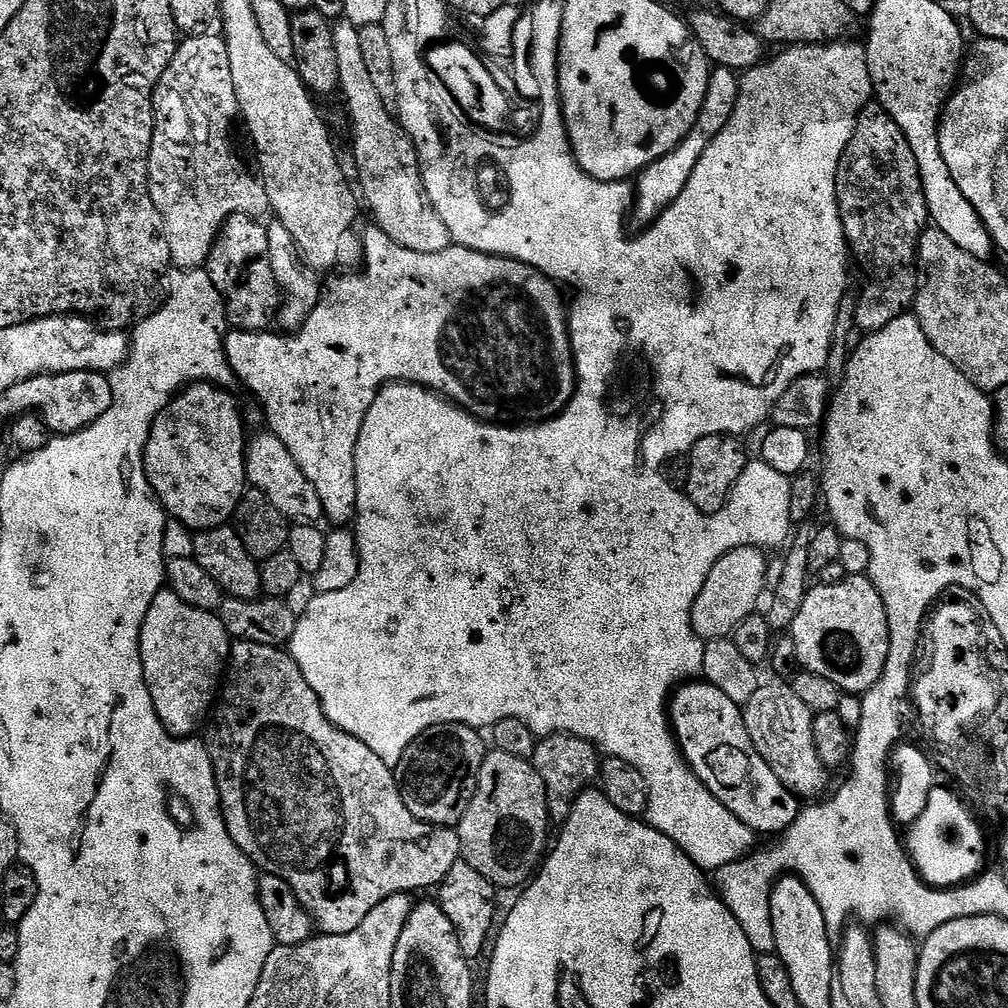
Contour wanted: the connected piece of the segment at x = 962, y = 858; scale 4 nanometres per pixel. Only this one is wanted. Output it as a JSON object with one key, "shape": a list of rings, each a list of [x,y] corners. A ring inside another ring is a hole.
{"shape":[[[944,786],[944,794],[940,794],[938,789],[934,792],[934,796],[936,798],[930,798],[930,806],[924,818],[920,820],[916,832],[912,832],[912,838],[910,838],[912,852],[916,852],[918,864],[922,868],[918,882],[924,884],[926,888],[932,888],[934,884],[948,884],[954,890],[960,890],[966,886],[966,878],[982,880],[984,876],[988,876],[988,870],[992,870],[993,866],[974,866],[974,868],[968,866],[968,856],[974,856],[976,852],[986,852],[986,845],[990,843],[990,840],[983,827],[974,830],[977,817],[971,812],[973,809],[958,799],[957,793],[951,787]],[[954,824],[960,826],[958,830],[960,838],[956,840],[956,844],[952,844],[946,838],[946,832],[940,832],[940,830],[948,830],[948,826],[954,826]]]}

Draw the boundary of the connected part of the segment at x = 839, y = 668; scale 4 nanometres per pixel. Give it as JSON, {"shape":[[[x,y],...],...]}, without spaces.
{"shape":[[[867,575],[850,576],[839,584],[823,582],[809,587],[805,601],[798,611],[790,629],[796,647],[799,667],[805,672],[813,672],[838,686],[844,694],[863,694],[869,692],[882,678],[884,667],[890,654],[890,630],[886,618],[886,606]]]}

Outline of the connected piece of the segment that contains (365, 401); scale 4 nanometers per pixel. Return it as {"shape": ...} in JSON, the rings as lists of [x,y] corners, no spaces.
{"shape":[[[369,226],[368,229],[363,229],[362,239],[364,242],[364,258],[363,263],[366,267],[363,269],[364,276],[360,276],[357,280],[351,280],[351,275],[344,274],[341,280],[336,280],[332,285],[327,285],[326,291],[321,295],[318,306],[308,315],[304,327],[295,334],[279,334],[275,336],[275,331],[269,330],[266,332],[237,332],[235,330],[229,331],[224,338],[224,353],[228,359],[228,365],[232,367],[232,373],[235,374],[237,381],[242,385],[245,384],[254,395],[257,396],[259,407],[264,409],[264,418],[267,427],[275,434],[276,437],[282,441],[286,446],[286,450],[290,450],[290,454],[294,458],[294,462],[298,462],[298,466],[302,470],[302,474],[306,474],[306,478],[310,478],[310,482],[314,486],[314,490],[318,494],[318,498],[322,498],[322,510],[324,511],[324,520],[327,523],[332,523],[332,526],[348,526],[356,519],[356,499],[358,498],[358,486],[356,485],[356,447],[358,446],[358,438],[360,431],[364,425],[366,414],[370,410],[370,406],[374,402],[376,396],[381,392],[381,389],[393,382],[407,382],[410,384],[418,384],[422,388],[428,389],[429,392],[436,393],[437,396],[444,397],[445,400],[451,400],[453,404],[464,409],[465,412],[475,416],[481,422],[543,422],[552,419],[553,416],[559,416],[562,409],[566,407],[572,400],[572,395],[576,393],[576,363],[572,357],[572,343],[570,342],[570,334],[568,333],[568,308],[566,307],[566,300],[560,297],[561,289],[558,287],[557,281],[551,280],[550,277],[544,276],[528,264],[523,264],[517,260],[507,260],[504,256],[491,256],[485,252],[475,252],[469,248],[461,248],[453,246],[444,252],[438,254],[418,254],[414,250],[406,250],[402,246],[398,246],[398,242],[394,242],[387,236],[382,229]]]}

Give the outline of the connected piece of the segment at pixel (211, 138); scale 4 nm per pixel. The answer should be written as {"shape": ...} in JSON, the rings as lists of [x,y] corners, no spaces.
{"shape":[[[223,35],[185,39],[156,83],[154,96],[156,129],[152,132],[152,153],[148,159],[148,184],[164,219],[172,264],[180,270],[200,270],[207,265],[220,230],[230,217],[264,218],[270,212],[263,183],[244,169],[243,162],[232,149],[232,123],[235,120],[237,123],[240,107],[234,90],[234,74],[230,74],[228,43]]]}

